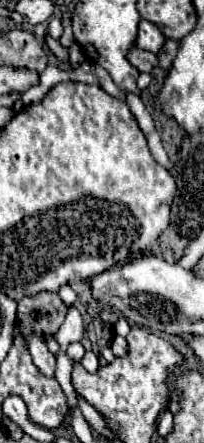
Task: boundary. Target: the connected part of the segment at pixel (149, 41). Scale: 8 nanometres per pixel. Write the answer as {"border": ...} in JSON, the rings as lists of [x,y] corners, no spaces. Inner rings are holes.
{"border":[[[141,21],[139,23],[139,35],[137,35],[137,47],[145,49],[145,51],[153,51],[159,53],[163,49],[165,43],[165,35],[161,33],[161,29],[151,23],[151,21]]]}

